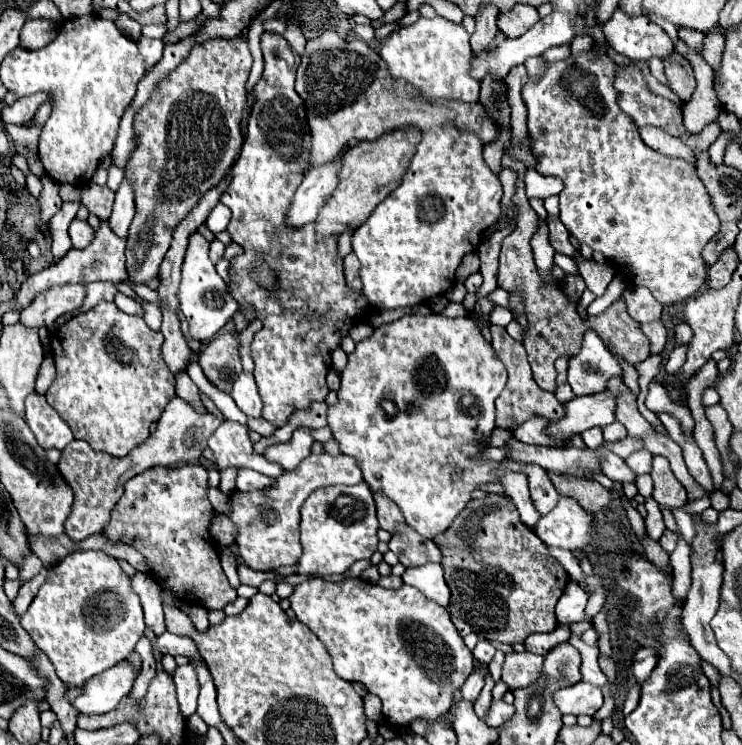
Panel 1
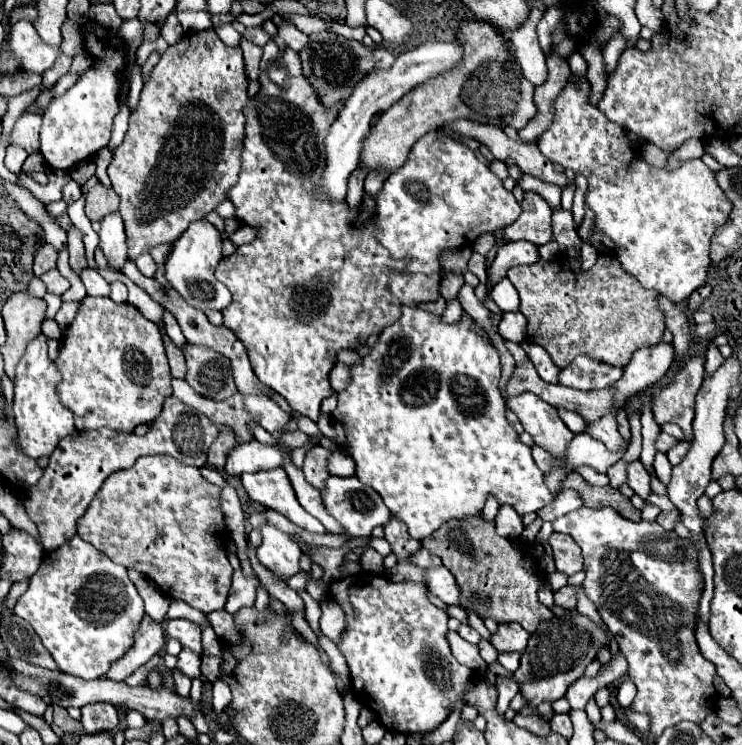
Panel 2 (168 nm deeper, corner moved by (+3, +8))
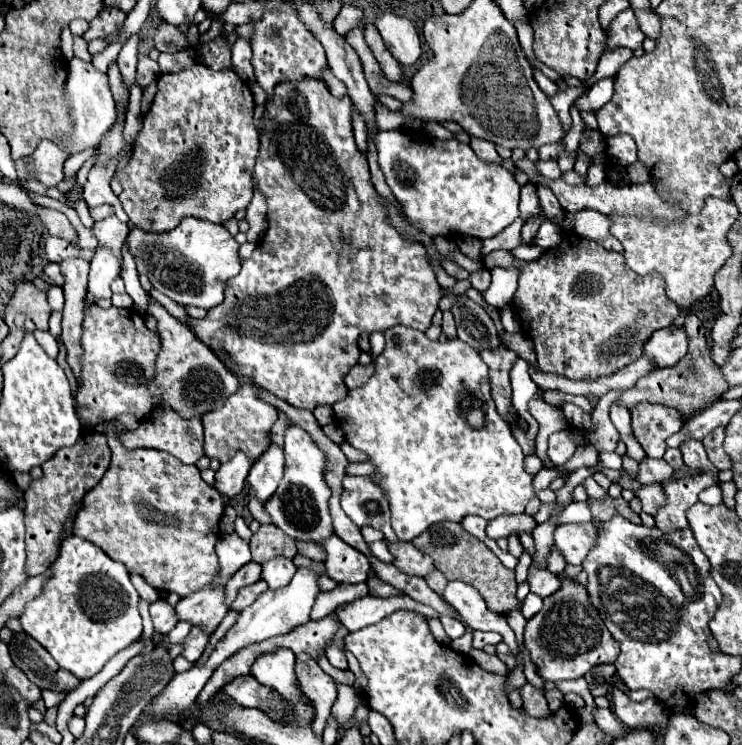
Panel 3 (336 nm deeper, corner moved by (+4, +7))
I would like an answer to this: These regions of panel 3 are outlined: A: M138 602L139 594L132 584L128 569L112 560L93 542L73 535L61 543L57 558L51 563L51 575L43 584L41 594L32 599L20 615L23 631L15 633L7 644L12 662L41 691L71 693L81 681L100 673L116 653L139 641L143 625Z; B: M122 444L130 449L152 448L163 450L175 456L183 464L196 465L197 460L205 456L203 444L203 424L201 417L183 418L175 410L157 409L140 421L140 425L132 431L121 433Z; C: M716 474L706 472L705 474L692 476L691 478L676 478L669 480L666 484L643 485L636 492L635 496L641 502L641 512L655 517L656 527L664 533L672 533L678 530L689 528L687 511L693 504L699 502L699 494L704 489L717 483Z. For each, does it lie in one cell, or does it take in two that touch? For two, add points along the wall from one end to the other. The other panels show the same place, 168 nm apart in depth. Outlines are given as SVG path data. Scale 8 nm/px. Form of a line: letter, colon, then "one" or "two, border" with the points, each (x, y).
A: two, border (23, 631), (33, 637), (58, 665), (81, 680)
B: one
C: two, border (663, 485), (665, 500), (655, 517)

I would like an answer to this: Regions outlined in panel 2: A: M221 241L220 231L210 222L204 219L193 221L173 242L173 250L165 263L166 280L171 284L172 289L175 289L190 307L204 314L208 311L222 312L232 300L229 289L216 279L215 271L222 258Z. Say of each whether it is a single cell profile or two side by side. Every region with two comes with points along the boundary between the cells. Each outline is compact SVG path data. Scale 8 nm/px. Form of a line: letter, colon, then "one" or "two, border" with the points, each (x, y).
A: one

